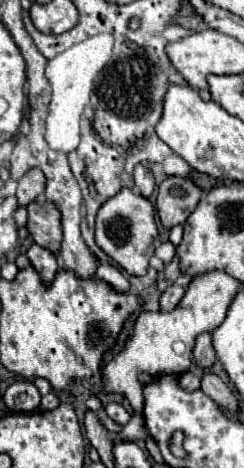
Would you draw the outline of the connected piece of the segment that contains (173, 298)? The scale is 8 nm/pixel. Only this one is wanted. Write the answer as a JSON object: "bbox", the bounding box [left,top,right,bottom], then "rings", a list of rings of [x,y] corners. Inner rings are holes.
{"bbox":[161,283,185,311],"rings":[[[175,283],[169,285],[161,295],[161,311],[173,311],[183,295],[185,295],[185,287],[179,287]]]}

